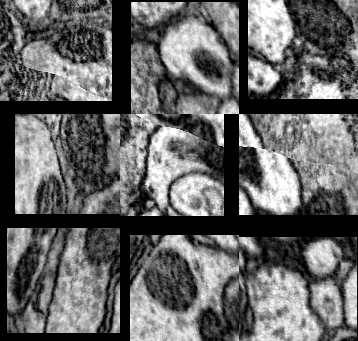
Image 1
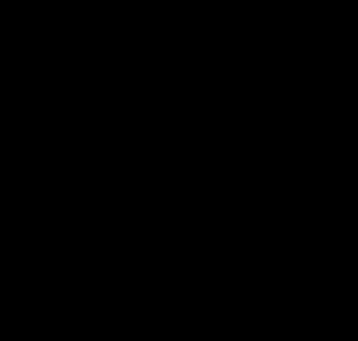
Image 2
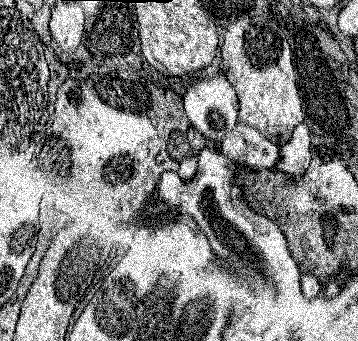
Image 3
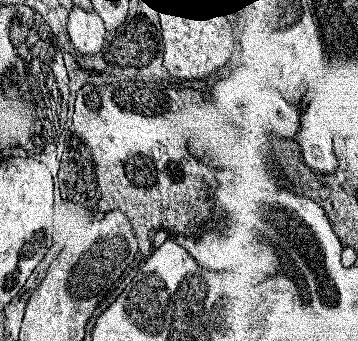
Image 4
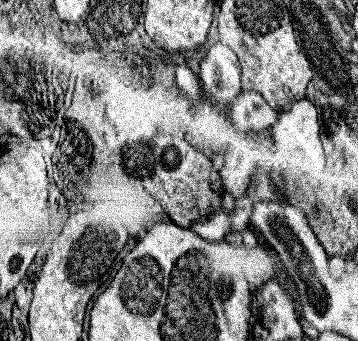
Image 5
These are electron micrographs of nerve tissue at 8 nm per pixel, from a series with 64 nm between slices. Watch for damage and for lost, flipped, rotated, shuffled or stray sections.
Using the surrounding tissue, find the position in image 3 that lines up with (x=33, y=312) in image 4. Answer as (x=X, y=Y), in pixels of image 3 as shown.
(x=25, y=313)

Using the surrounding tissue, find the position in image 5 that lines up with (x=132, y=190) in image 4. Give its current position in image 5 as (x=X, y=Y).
(x=126, y=179)

